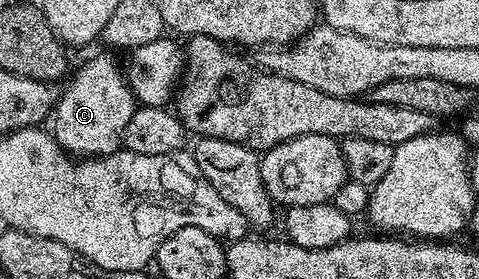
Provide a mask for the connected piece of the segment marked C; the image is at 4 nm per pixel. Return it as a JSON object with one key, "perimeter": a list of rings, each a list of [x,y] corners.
{"perimeter":[[[104,52],[108,54],[96,54],[76,75],[71,75],[72,83],[69,84],[68,88],[57,97],[56,108],[54,111],[54,119],[56,118],[56,127],[54,127],[54,133],[56,136],[56,142],[63,150],[67,150],[69,154],[73,156],[79,156],[80,158],[102,158],[106,154],[115,154],[117,150],[121,149],[122,139],[126,132],[126,124],[130,124],[130,116],[134,116],[134,112],[138,108],[136,97],[132,94],[132,90],[128,87],[128,80],[125,71],[116,63],[117,55],[112,52]]]}

